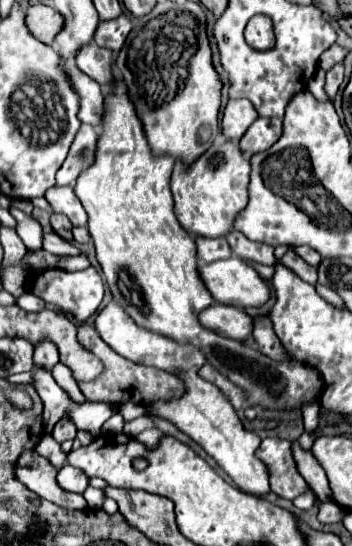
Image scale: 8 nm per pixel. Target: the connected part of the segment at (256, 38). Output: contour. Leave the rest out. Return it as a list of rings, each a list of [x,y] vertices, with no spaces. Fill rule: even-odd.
[[[252,16],[244,30],[246,42],[256,50],[270,50],[275,45],[275,35],[272,32],[272,20],[268,16]]]

